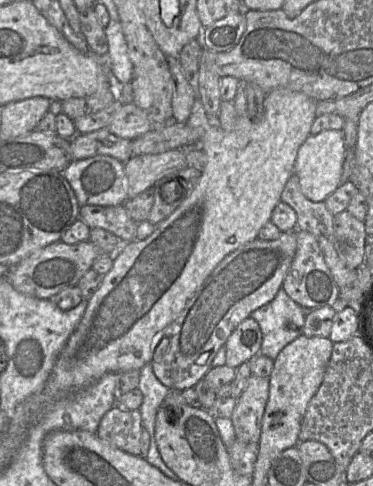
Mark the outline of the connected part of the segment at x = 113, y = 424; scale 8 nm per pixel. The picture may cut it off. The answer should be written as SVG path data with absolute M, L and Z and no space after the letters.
M114 406L101 419L97 435L129 454L141 456L142 417L139 410Z

